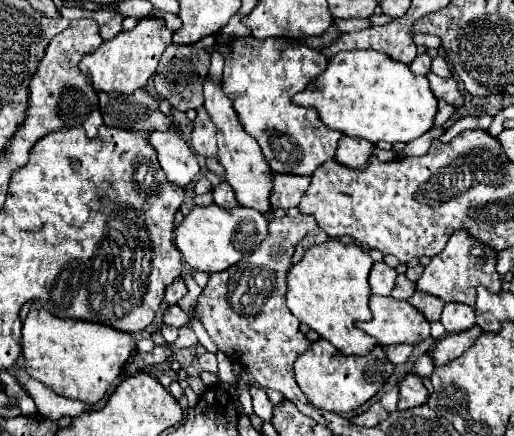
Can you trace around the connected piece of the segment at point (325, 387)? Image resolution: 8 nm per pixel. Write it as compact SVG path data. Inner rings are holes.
M320 338L304 354L296 358L294 372L300 390L316 408L342 414L352 412L364 402L368 402L392 376L394 366L386 356L384 346L376 346L364 356L346 356L340 350L336 350L328 340Z

